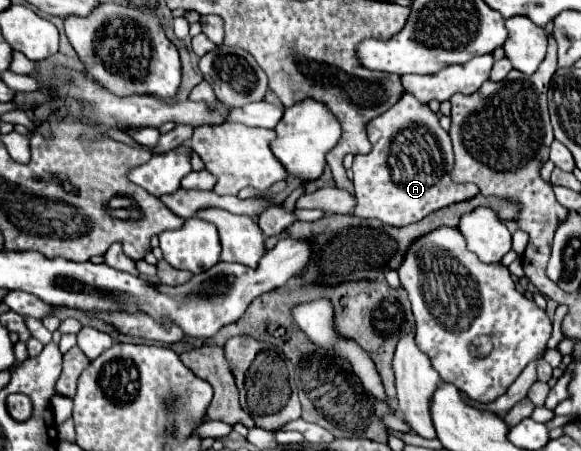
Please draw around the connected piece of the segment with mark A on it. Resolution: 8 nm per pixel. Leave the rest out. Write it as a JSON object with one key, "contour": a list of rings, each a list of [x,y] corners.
{"contour":[[[403,95],[397,105],[375,117],[367,125],[367,137],[373,145],[371,153],[355,155],[351,167],[355,175],[357,217],[403,227],[421,221],[441,207],[471,199],[479,193],[473,183],[457,185],[451,181],[455,159],[449,133],[439,125],[439,117],[429,109],[429,105],[415,101],[415,97]]]}

